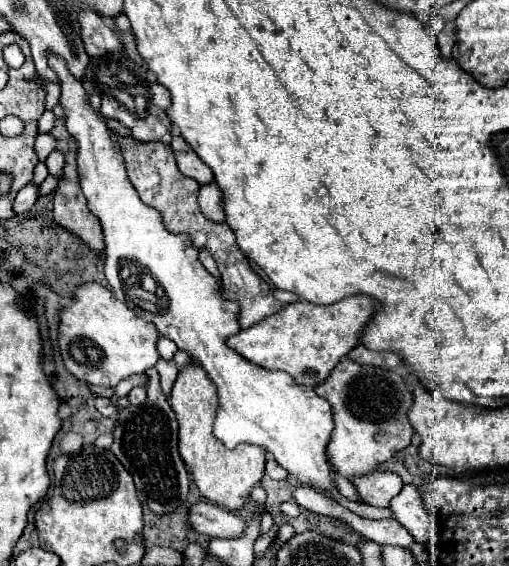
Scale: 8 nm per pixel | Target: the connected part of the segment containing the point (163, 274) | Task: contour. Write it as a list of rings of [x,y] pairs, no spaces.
[[[47,54],[47,62],[51,70],[57,74],[59,84],[61,84],[61,98],[59,106],[65,112],[65,126],[67,132],[75,138],[77,142],[77,172],[79,172],[79,186],[87,198],[89,210],[99,218],[103,236],[105,236],[105,278],[111,286],[111,292],[115,298],[123,300],[133,312],[139,316],[151,320],[159,334],[173,340],[179,350],[189,352],[203,370],[209,374],[213,384],[217,386],[219,392],[219,412],[217,420],[213,426],[213,434],[217,440],[223,442],[227,450],[233,450],[241,442],[249,442],[255,446],[265,448],[267,452],[273,454],[273,458],[289,472],[299,476],[303,482],[311,484],[313,490],[325,492],[327,488],[333,488],[331,476],[333,466],[327,462],[327,442],[333,432],[333,420],[331,420],[331,406],[325,402],[325,398],[317,396],[315,390],[301,388],[293,382],[289,374],[283,372],[271,372],[263,370],[239,354],[235,354],[231,348],[225,348],[225,340],[239,330],[239,302],[229,302],[223,298],[223,284],[221,280],[213,274],[209,274],[197,254],[199,250],[191,242],[189,234],[173,234],[165,228],[161,214],[153,210],[151,206],[145,206],[143,200],[139,198],[137,190],[131,186],[127,172],[125,172],[125,162],[121,156],[121,148],[117,142],[111,138],[111,130],[105,124],[105,118],[99,110],[89,106],[89,94],[83,88],[83,84],[67,70],[65,60],[57,54]]]

